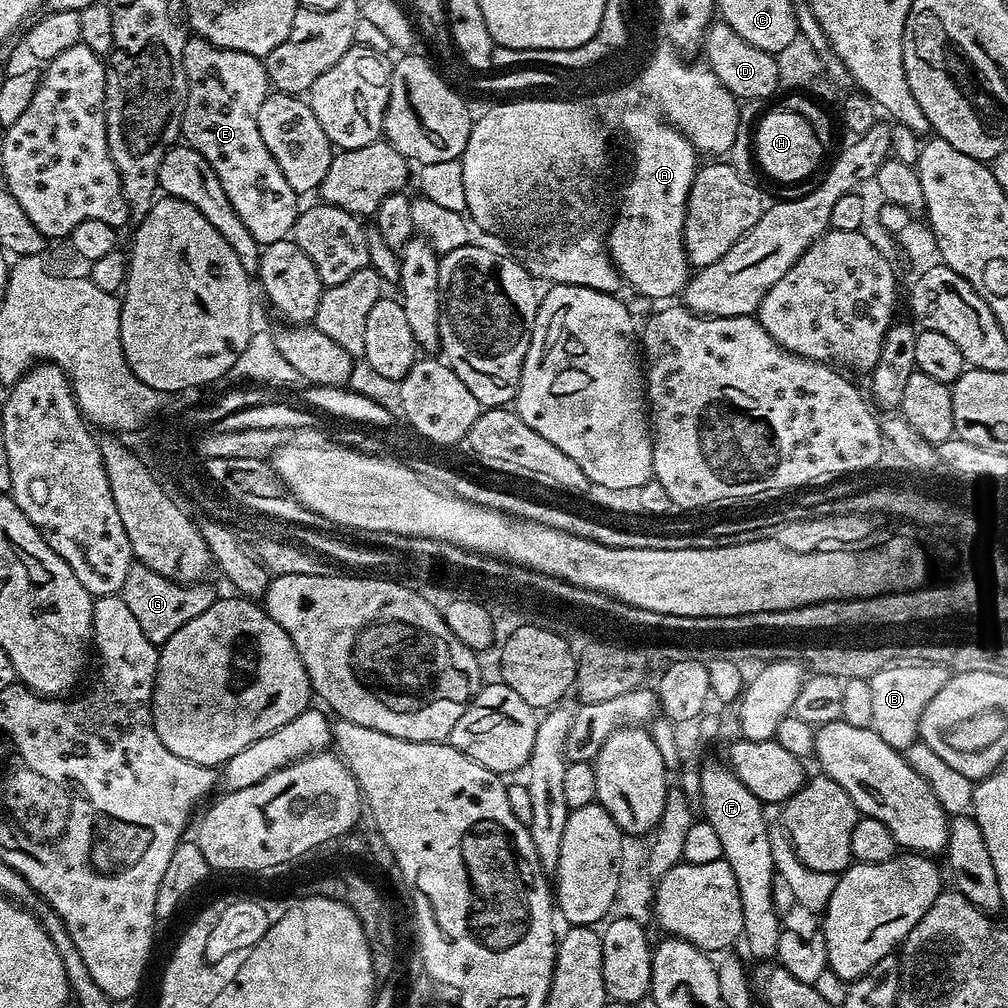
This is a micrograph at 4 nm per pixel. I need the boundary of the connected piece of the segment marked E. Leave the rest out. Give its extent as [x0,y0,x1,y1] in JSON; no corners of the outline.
[182,35,298,246]

